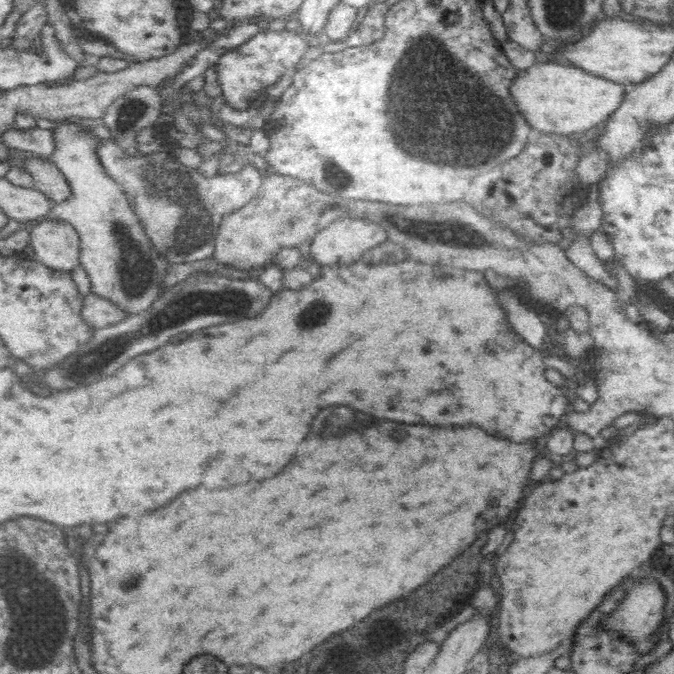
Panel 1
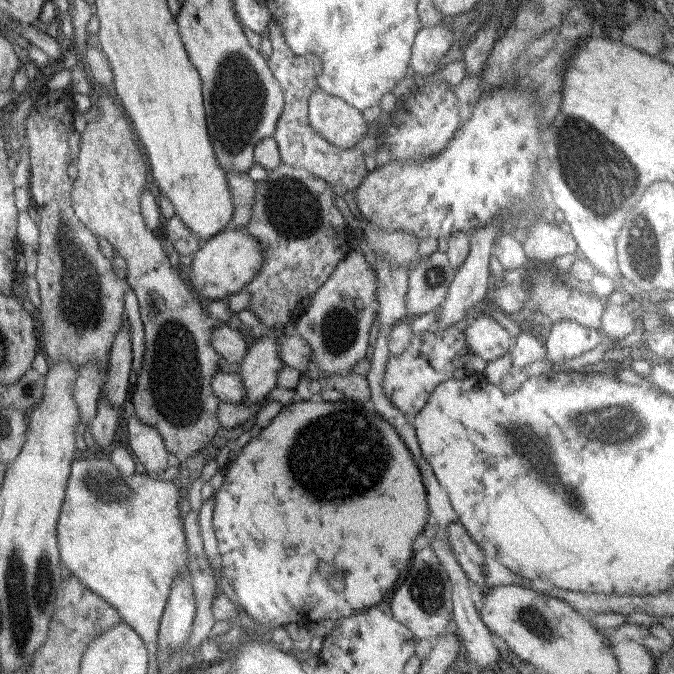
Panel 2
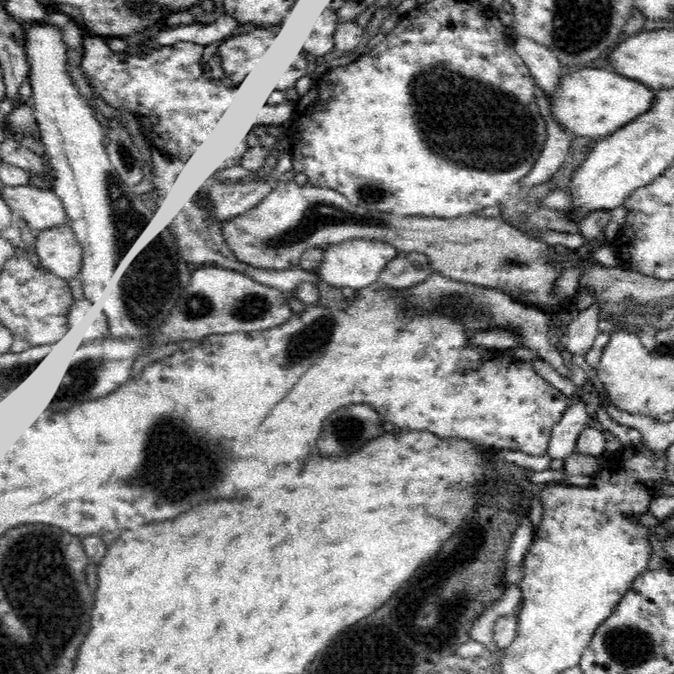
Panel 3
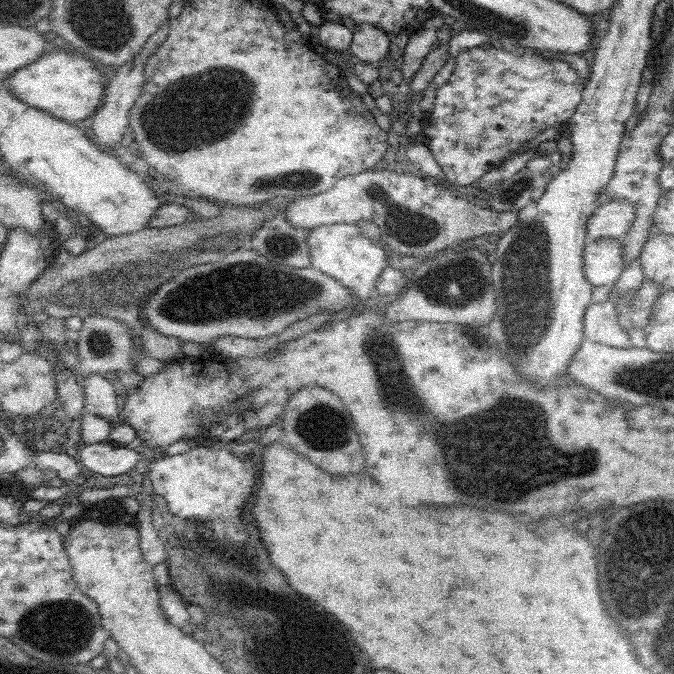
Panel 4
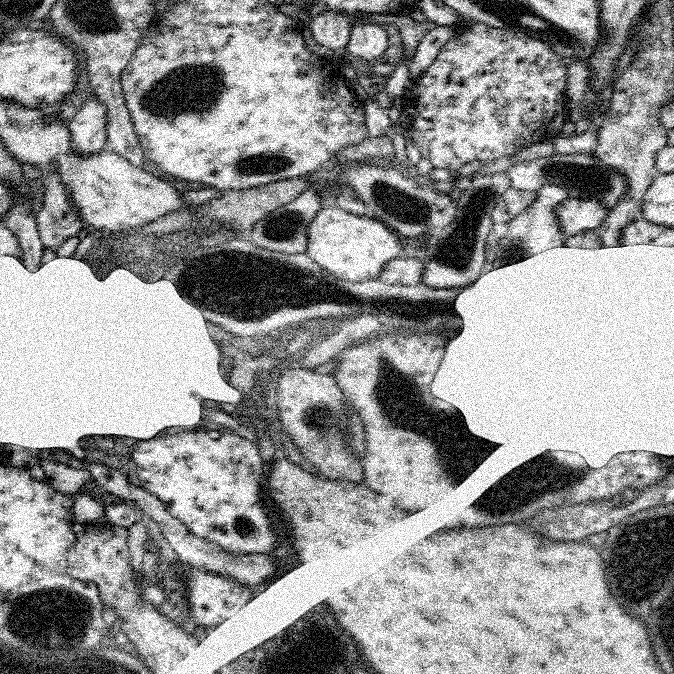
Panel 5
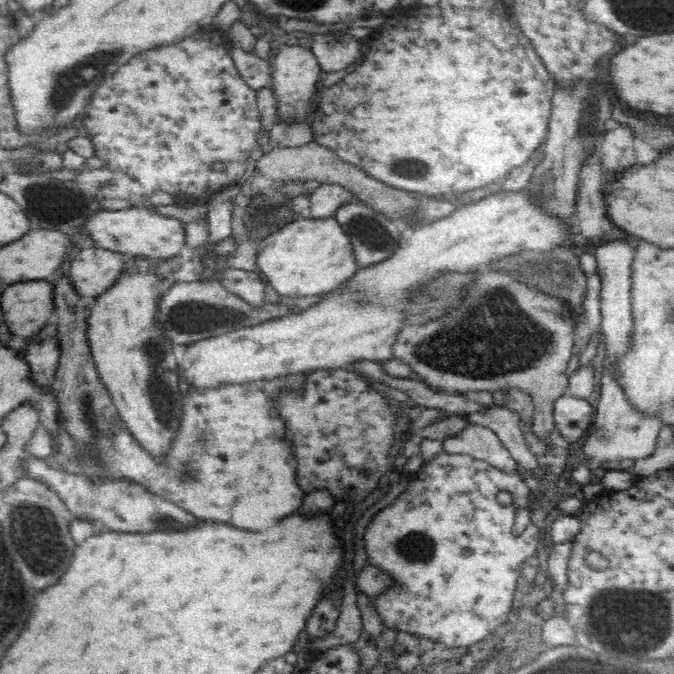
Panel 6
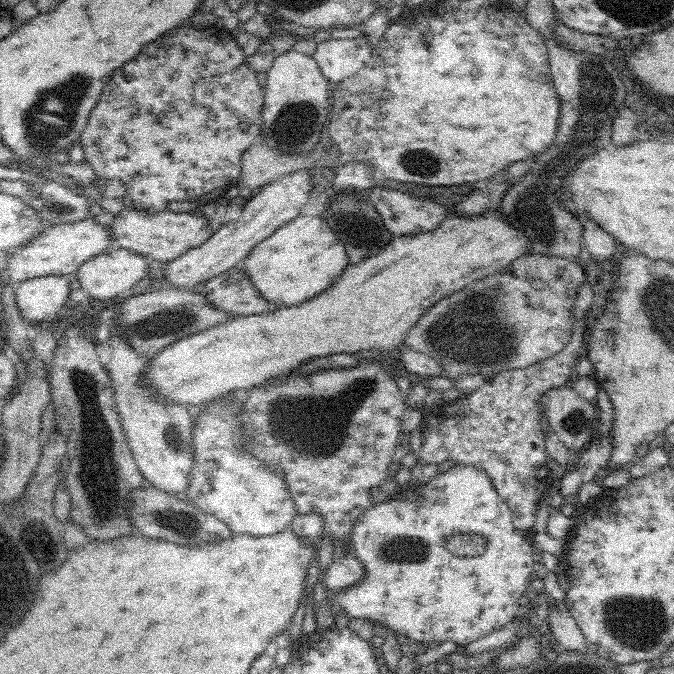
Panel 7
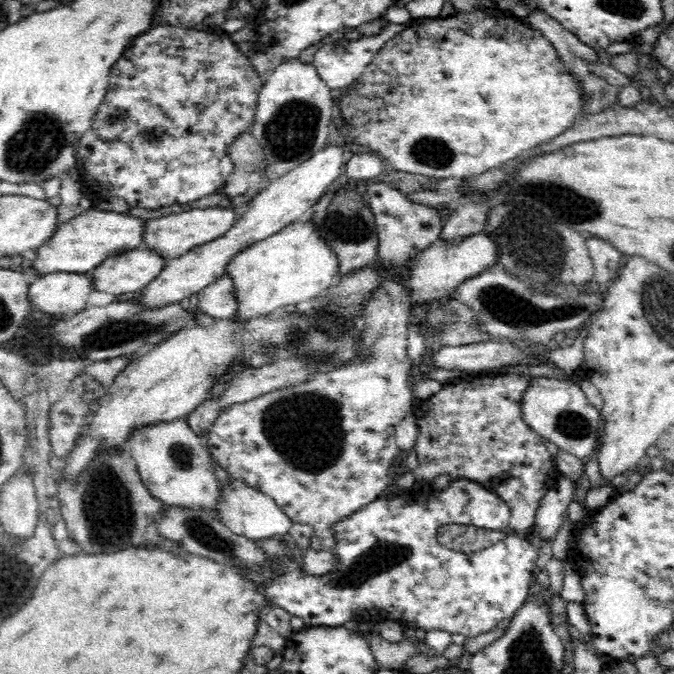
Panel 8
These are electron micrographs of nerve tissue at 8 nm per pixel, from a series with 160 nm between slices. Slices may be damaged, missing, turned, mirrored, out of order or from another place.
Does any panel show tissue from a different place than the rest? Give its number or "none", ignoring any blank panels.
2

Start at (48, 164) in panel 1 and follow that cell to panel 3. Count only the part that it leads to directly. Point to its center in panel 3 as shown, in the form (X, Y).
(12, 152)

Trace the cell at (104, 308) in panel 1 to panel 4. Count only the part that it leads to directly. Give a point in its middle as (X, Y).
(600, 323)

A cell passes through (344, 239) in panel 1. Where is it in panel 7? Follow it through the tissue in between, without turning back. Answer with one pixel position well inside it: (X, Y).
(306, 257)

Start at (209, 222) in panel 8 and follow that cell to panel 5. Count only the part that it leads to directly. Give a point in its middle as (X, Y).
(573, 216)

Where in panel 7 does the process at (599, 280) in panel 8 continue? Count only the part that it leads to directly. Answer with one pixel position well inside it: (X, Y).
(602, 246)

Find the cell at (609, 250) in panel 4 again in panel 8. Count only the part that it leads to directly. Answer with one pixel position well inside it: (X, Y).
(130, 272)

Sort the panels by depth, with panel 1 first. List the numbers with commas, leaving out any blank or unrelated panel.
1, 3, 4, 5, 6, 7, 8

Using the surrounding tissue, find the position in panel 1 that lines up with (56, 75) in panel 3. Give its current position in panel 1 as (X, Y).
(67, 84)

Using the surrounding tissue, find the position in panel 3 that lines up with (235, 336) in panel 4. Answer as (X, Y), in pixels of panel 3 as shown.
(449, 345)

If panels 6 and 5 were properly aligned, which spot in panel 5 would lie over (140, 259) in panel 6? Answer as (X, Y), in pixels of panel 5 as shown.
(526, 247)

